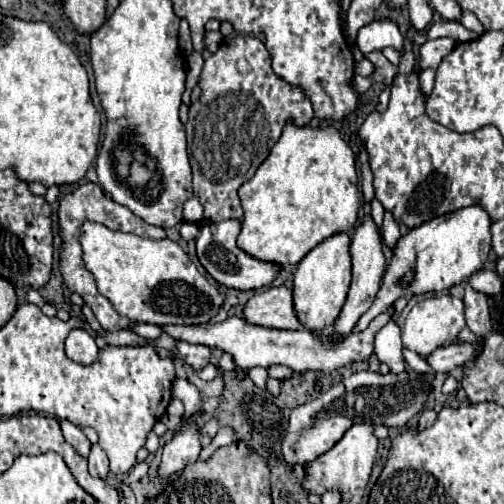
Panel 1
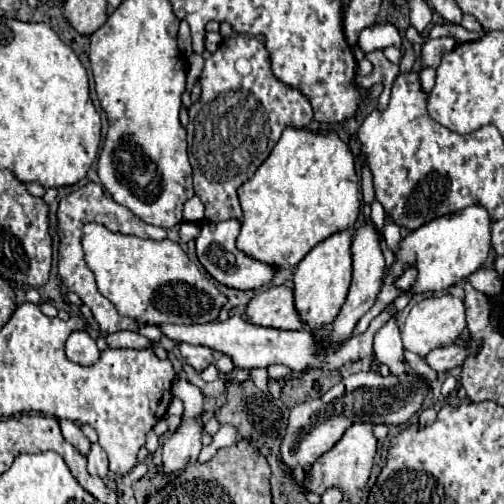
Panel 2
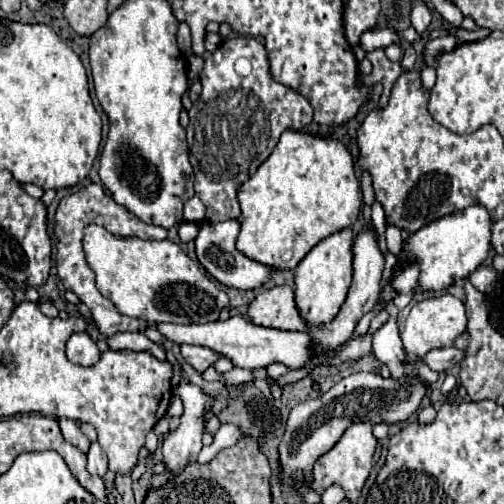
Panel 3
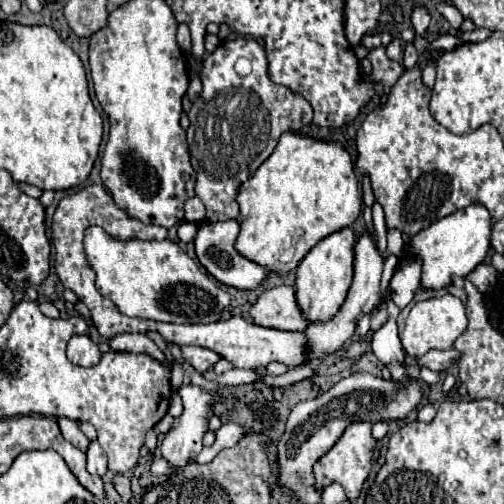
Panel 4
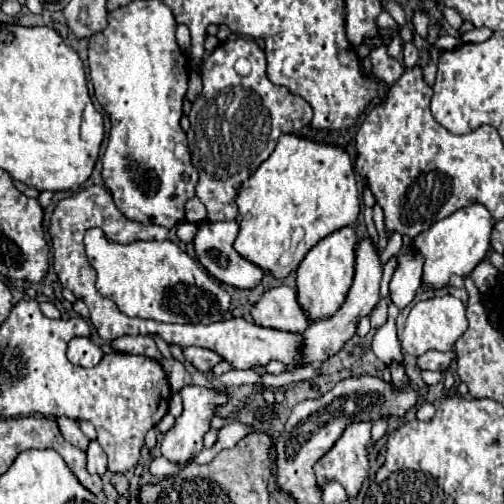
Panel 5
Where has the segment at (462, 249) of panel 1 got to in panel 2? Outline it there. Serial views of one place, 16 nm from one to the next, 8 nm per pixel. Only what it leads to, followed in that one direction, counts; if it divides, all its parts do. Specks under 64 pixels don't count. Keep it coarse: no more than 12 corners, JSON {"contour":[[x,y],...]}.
{"contour":[[478,204],[410,232],[370,320],[400,294],[394,278],[418,266],[414,292],[466,280],[490,252],[492,218]]}

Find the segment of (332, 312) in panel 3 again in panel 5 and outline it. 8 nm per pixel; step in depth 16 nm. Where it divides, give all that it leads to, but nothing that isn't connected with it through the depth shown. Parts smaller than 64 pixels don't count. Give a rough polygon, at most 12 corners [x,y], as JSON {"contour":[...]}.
{"contour":[[344,226],[296,270],[300,306],[332,316],[354,280],[358,236]]}

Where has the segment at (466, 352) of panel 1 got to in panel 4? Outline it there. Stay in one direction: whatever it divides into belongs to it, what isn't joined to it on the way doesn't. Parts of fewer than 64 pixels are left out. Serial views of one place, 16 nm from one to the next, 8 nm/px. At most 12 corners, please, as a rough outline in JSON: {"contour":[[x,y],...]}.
{"contour":[[430,350],[418,366],[444,372],[458,360],[458,352]]}

